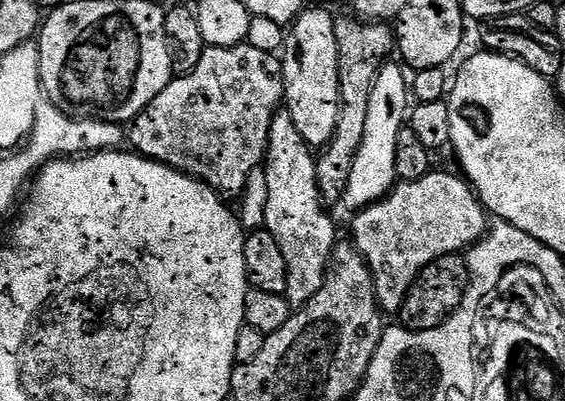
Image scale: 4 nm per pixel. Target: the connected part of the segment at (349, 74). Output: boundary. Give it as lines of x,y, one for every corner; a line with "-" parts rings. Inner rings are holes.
357,16
335,17
336,44
340,56
340,90
342,107
336,132
329,146
317,155
318,187
323,203
341,203
346,197
348,176
352,176
352,166
356,164
356,154
360,152
360,142
364,140
364,123
368,121
368,100
376,76
381,74
386,63
391,61
396,50
396,34
387,23
371,22

